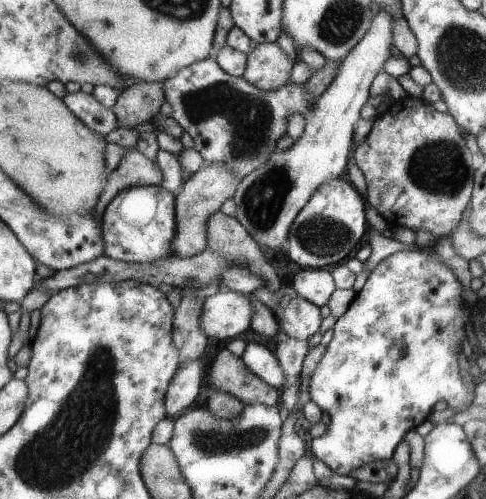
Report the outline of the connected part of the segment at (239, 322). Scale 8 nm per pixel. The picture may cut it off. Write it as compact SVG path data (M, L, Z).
M221 289L203 300L199 325L208 338L226 340L248 330L252 313L251 301L244 294Z

